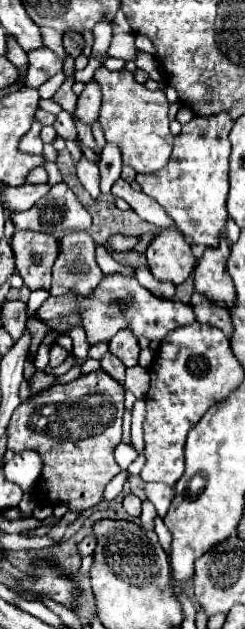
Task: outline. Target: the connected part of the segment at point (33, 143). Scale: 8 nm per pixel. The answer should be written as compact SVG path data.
M35 120L33 126L31 126L31 130L27 132L25 140L21 140L21 150L33 152L33 154L41 154L41 152L43 152L43 142L41 142L41 138L39 138L41 128L43 128L43 124Z

